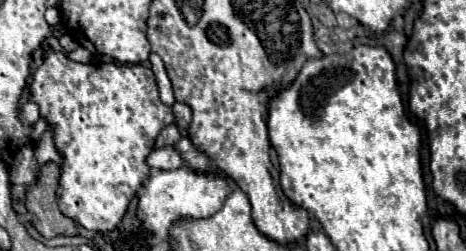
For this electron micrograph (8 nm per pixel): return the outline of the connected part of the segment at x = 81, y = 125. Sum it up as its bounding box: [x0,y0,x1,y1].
[28,52,174,230]

